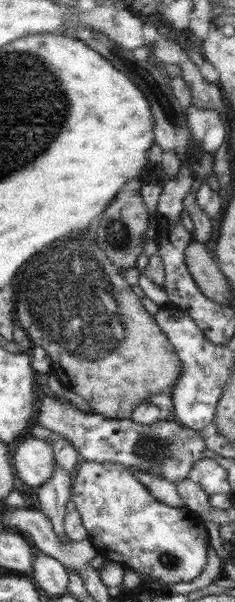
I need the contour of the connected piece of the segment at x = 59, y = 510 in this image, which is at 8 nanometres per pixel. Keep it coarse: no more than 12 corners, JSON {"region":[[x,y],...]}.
{"region":[[57,465],[36,489],[40,509],[66,544],[74,474]]}

